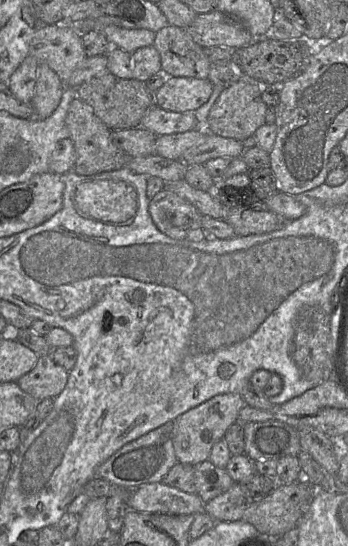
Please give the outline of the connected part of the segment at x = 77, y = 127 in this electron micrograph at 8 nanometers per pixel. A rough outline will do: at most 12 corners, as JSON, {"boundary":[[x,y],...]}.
{"boundary":[[76,97],[66,125],[76,151],[73,172],[126,167],[111,130]]}

